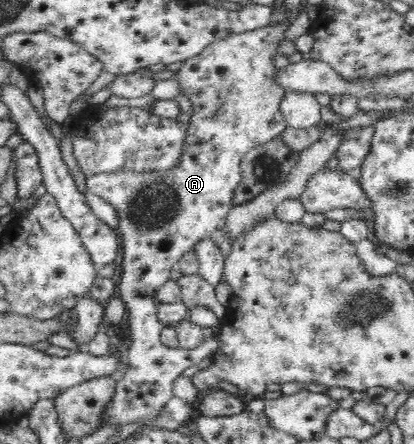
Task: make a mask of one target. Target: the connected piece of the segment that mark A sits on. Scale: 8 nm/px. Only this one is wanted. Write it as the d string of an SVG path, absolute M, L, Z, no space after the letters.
M286 19L276 25L271 24L269 26L257 28L257 30L231 35L223 40L217 40L213 42L213 44L209 44L207 48L204 48L204 51L201 52L201 54L185 60L179 70L175 71L172 79L177 83L177 86L180 88L180 92L189 98L189 102L191 102L193 110L191 110L190 121L186 124L186 135L182 144L180 157L174 165L170 165L166 169L149 169L141 172L122 168L113 172L100 172L99 174L95 174L93 176L86 176L87 189L92 194L103 198L105 202L111 204L111 207L115 209L115 215L117 215L116 232L119 232L119 226L121 226L121 224L125 224L125 232L119 232L120 252L123 252L123 262L120 262L119 292L116 296L118 296L125 303L126 317L128 319L129 345L122 349L124 352L124 360L127 362L128 367L127 372L125 372L125 376L118 381L112 403L109 404L108 407L109 426L117 426L118 424L121 427L124 424L135 421L145 421L145 424L148 424L149 421L152 421L158 415L161 407L169 400L169 398L173 397L174 392L172 384L175 377L181 375L183 370L187 370L187 368L194 366L195 364L199 364L205 357L215 356L215 352L218 350L218 337L213 336L210 336L207 339L205 338L203 344L199 344L197 348L179 348L178 346L175 348L166 347L160 341L161 330L163 327L161 327L161 325L159 325L159 321L157 321L159 300L155 297L155 294L156 290L162 284L165 284L169 278L171 278L169 274L171 274L173 266L179 263L179 260L187 254L187 252L194 251L198 243L213 237L218 229L225 224L229 210L234 207L233 194L235 192L235 188L239 186L239 181L241 181L242 178L240 164L243 157L250 151L250 149L279 137L284 131L284 128L287 127L282 112L280 111L280 104L283 97L287 93L287 90L283 89L283 87L279 84L279 81L277 81L277 69L273 66L273 58L279 54L279 46L281 46L281 42L283 42L283 40L287 40L287 30L289 30L290 26L291 22L289 22L289 19Z

